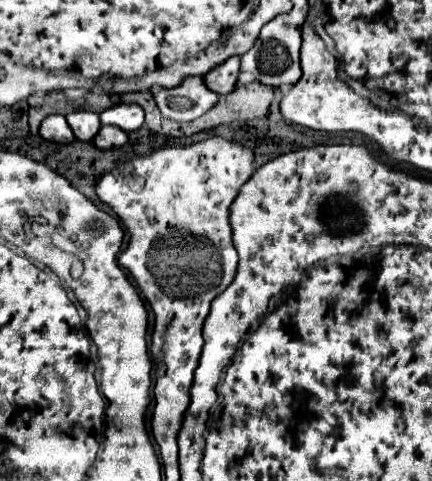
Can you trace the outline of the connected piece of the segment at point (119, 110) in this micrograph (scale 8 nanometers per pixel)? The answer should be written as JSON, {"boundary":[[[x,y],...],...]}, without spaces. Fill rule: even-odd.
{"boundary":[[[118,104],[100,114],[104,126],[118,126],[124,132],[134,132],[144,124],[144,110],[138,104]]]}

